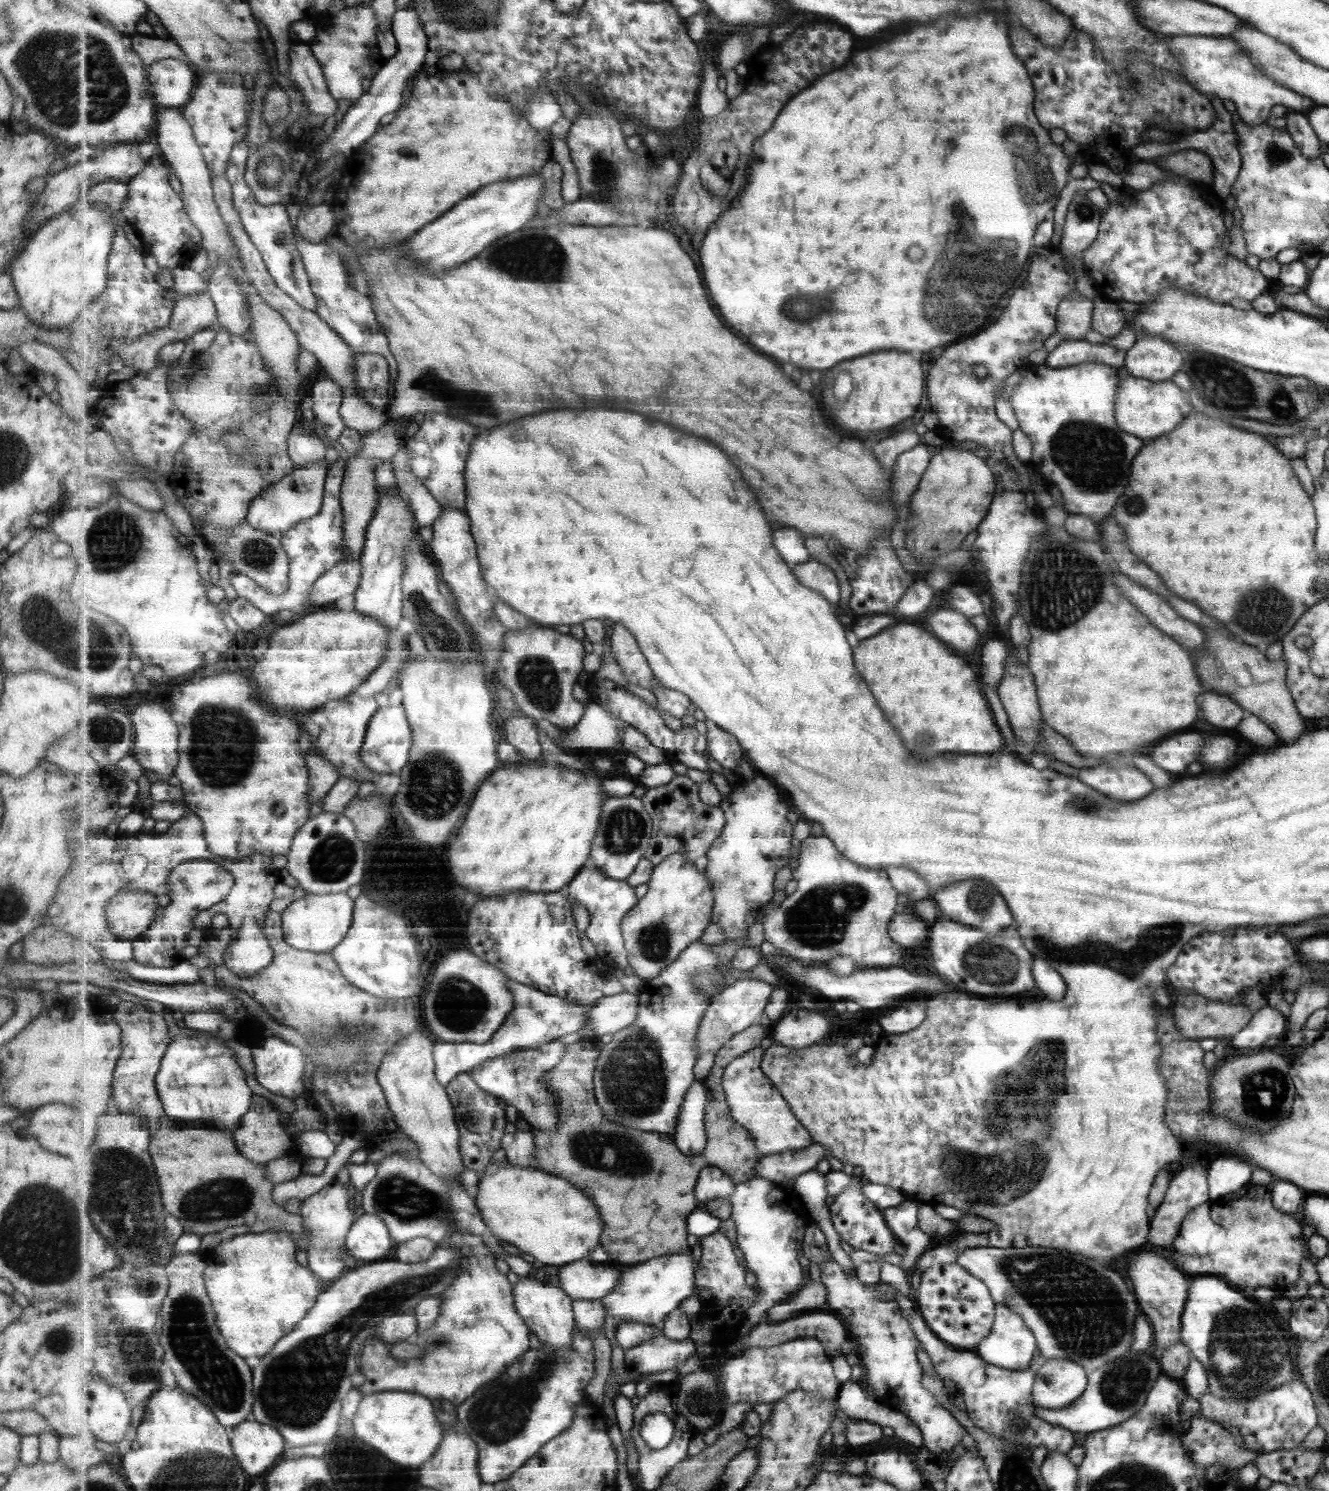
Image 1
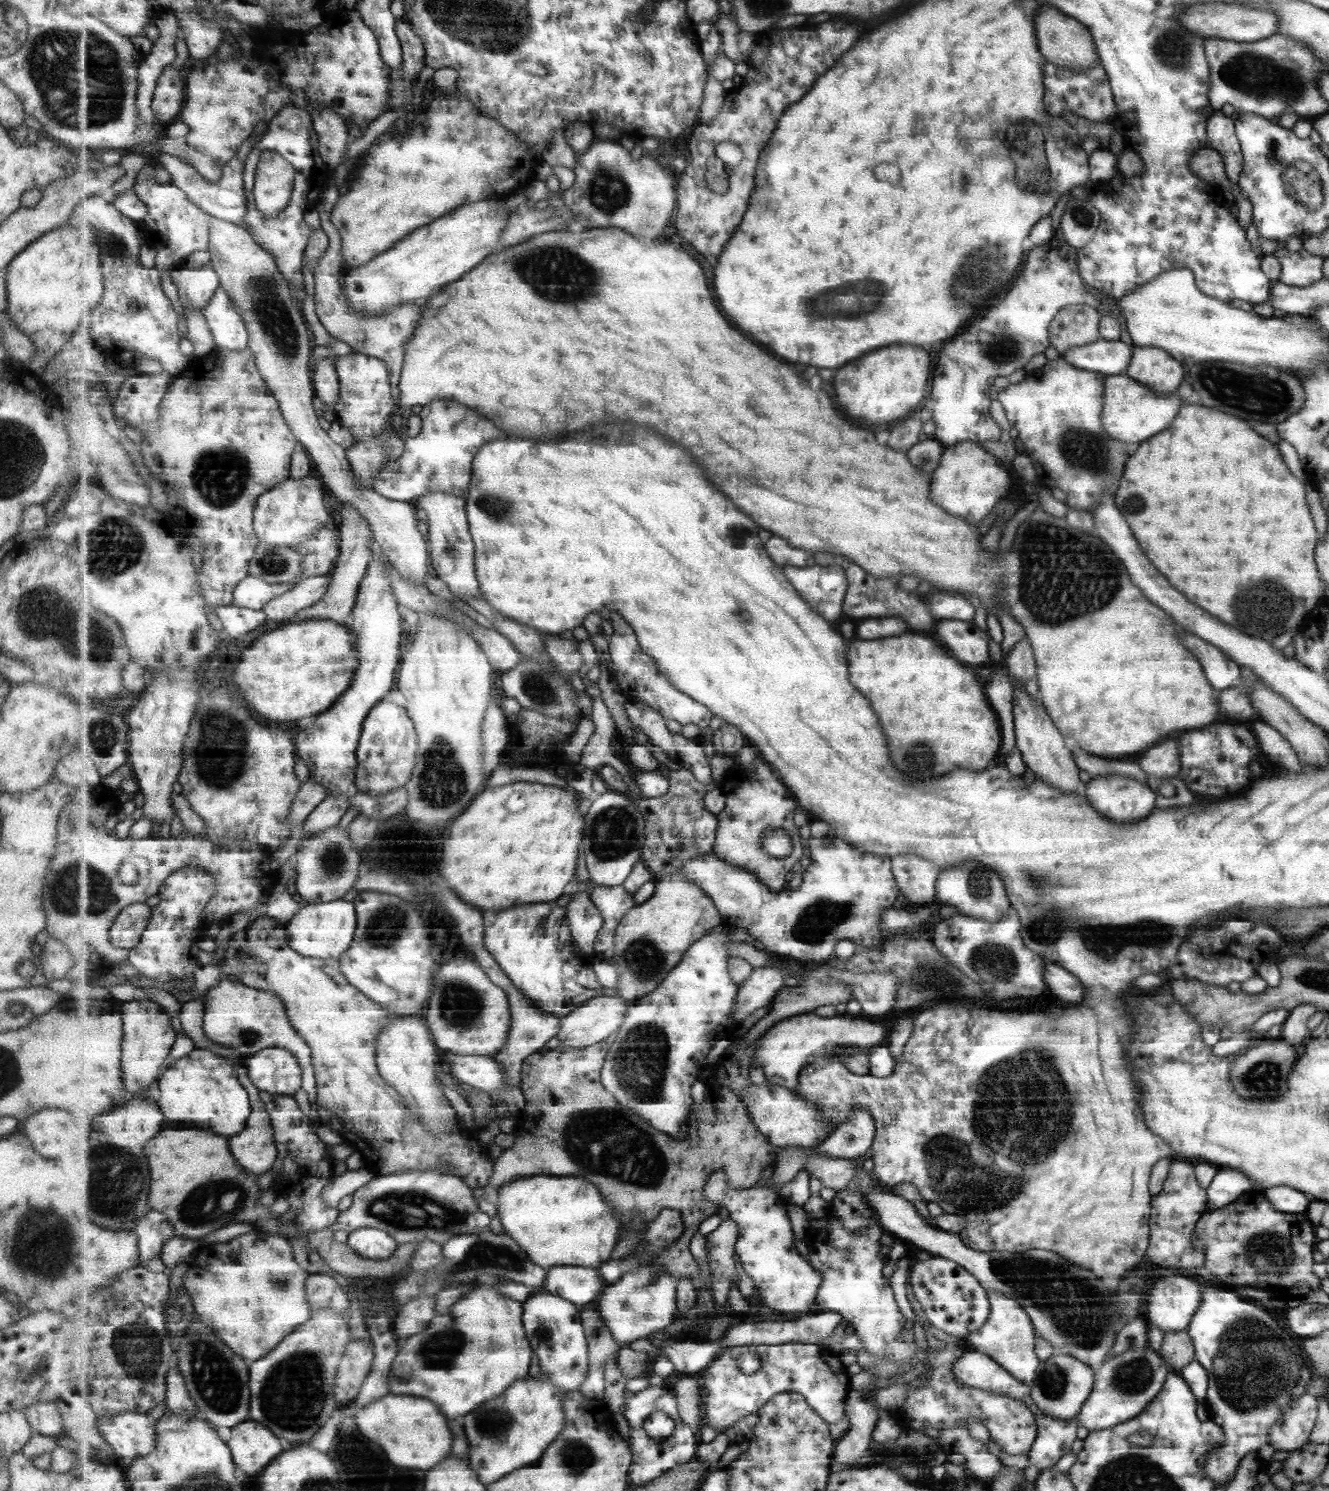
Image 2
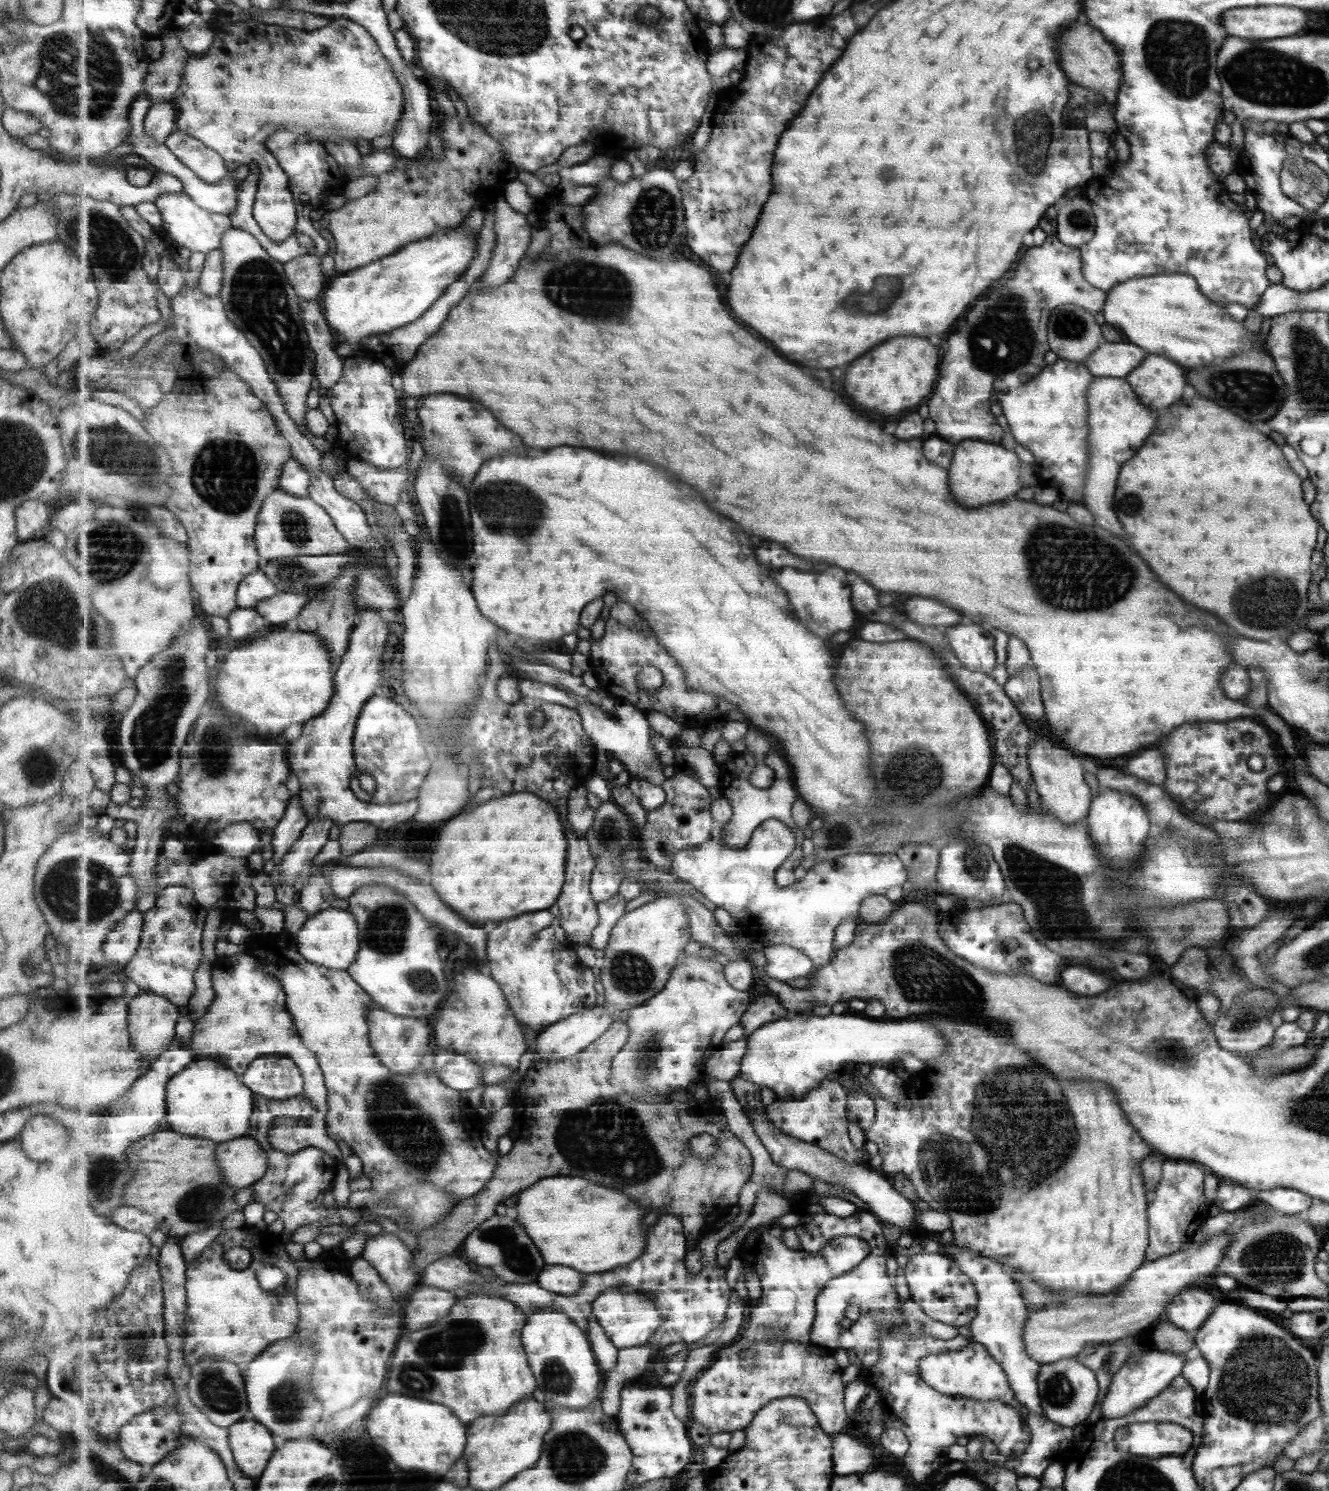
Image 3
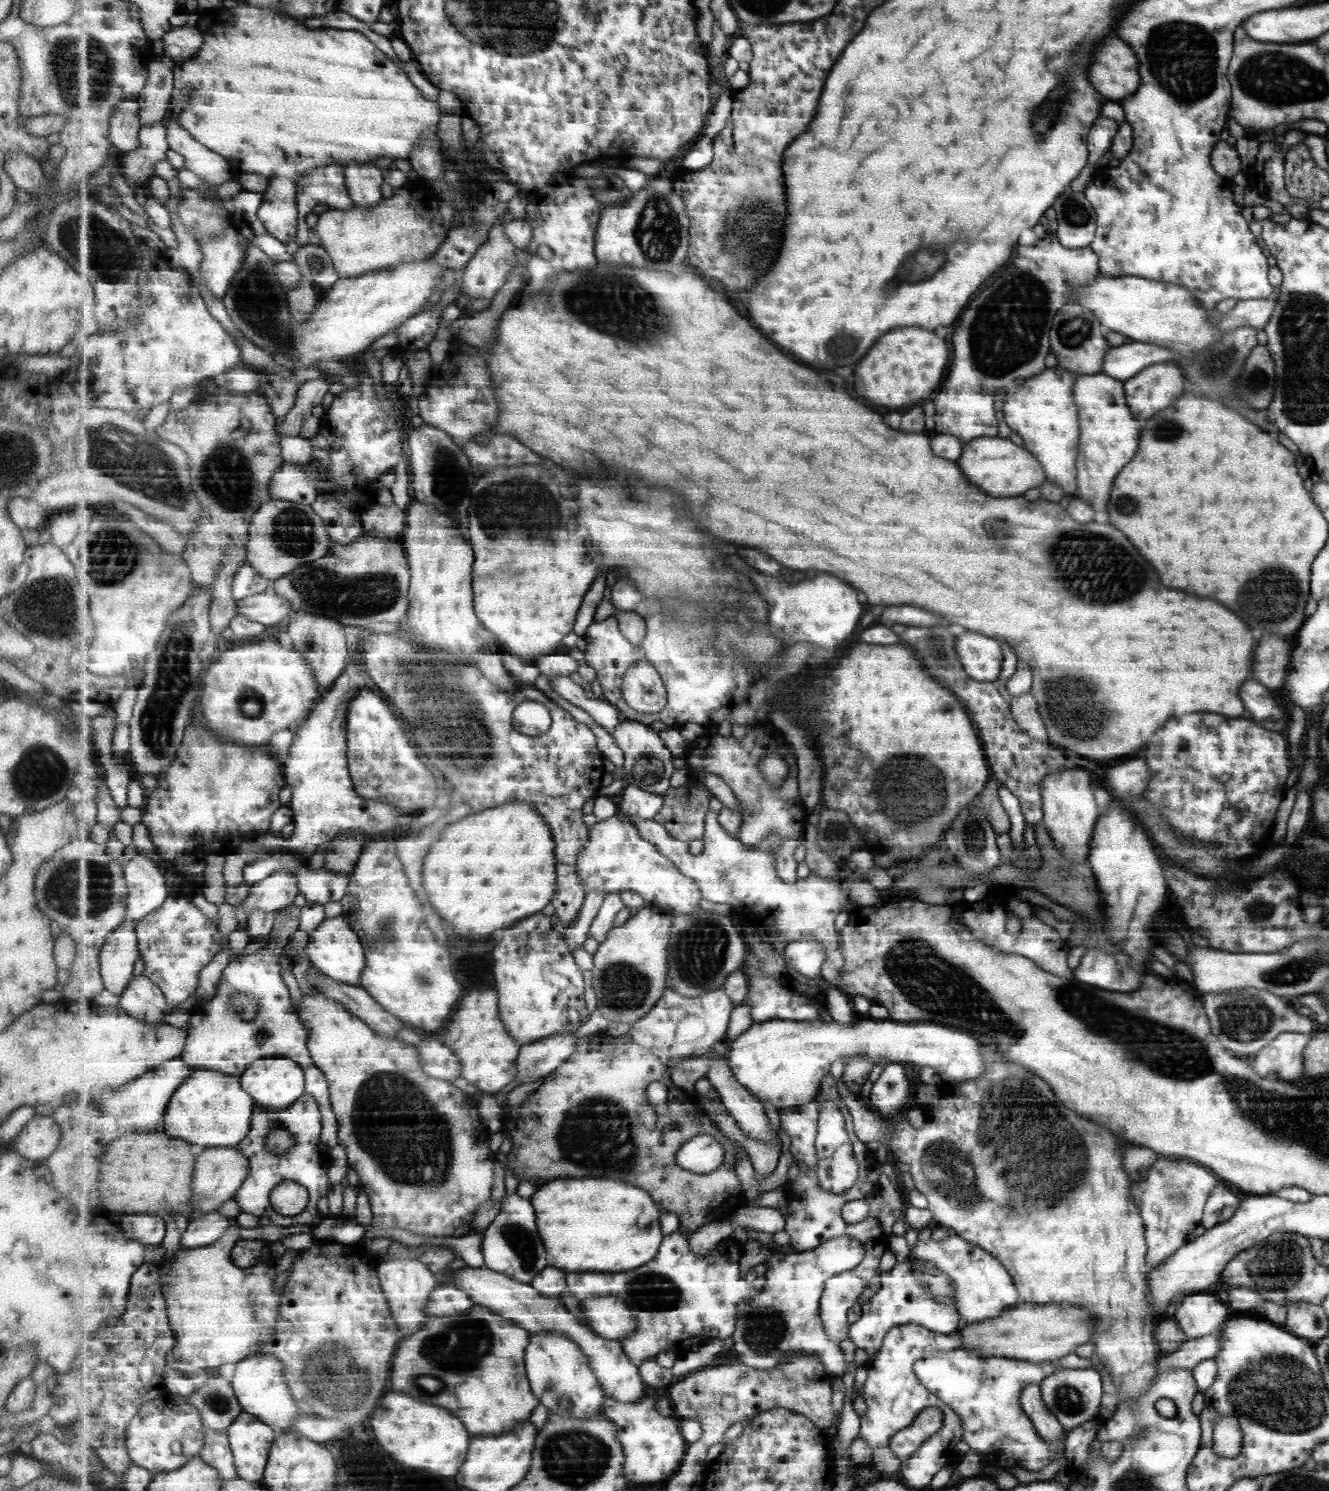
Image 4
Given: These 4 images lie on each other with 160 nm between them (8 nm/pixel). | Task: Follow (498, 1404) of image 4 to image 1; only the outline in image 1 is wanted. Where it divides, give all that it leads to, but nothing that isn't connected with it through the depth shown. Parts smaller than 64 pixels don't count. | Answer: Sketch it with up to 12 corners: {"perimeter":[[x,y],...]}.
{"perimeter":[[485,1238],[440,1294],[423,1356],[372,1336],[363,1397],[411,1391],[458,1407],[531,1348],[514,1284]]}

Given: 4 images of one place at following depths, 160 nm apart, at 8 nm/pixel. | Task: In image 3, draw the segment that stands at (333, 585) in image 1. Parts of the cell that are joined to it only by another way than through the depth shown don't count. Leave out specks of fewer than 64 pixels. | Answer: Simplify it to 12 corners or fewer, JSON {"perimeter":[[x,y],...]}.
{"perimeter":[[277,592],[256,610],[273,624],[297,620],[307,593]]}

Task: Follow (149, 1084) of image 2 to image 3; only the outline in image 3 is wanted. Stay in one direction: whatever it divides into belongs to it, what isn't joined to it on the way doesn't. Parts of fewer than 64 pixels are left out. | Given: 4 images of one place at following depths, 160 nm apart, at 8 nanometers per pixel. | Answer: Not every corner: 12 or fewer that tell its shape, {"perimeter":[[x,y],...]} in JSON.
{"perimeter":[[139,992],[129,1004],[135,1051],[153,1065],[175,1040],[180,1007]]}

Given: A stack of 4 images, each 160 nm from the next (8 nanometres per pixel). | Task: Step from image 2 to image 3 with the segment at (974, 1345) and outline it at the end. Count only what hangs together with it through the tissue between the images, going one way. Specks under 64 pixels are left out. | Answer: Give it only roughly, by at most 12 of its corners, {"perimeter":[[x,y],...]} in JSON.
{"perimeter":[[952,1243],[940,1254],[974,1284],[969,1339],[1002,1365],[1023,1410],[1043,1417],[1028,1312],[1003,1265]]}

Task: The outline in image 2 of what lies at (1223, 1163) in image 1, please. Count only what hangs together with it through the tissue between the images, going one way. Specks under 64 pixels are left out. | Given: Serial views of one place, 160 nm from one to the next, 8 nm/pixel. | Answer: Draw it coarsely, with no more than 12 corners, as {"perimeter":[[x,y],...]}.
{"perimeter":[[1217,1169],[1207,1192],[1209,1211],[1252,1188],[1237,1170]]}

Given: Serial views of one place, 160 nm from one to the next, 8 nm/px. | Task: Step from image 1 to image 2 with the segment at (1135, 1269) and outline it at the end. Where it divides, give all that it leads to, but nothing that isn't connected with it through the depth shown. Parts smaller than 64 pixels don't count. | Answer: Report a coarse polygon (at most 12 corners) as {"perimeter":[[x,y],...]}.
{"perimeter":[[1160,1269],[1142,1317],[1185,1331],[1202,1304],[1199,1284]]}

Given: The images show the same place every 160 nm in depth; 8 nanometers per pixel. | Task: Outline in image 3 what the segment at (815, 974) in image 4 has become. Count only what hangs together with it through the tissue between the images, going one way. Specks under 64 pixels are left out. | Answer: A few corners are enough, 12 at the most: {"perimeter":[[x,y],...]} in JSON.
{"perimeter":[[794,946],[766,947],[764,971],[787,982],[808,978],[814,962]]}

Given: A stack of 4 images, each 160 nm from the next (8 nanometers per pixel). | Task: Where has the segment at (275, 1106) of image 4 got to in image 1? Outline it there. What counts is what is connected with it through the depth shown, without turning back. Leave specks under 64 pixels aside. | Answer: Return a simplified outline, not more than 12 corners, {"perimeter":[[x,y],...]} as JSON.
{"perimeter":[[267,1034],[252,1050],[258,1083],[295,1100],[303,1085],[301,1048]]}

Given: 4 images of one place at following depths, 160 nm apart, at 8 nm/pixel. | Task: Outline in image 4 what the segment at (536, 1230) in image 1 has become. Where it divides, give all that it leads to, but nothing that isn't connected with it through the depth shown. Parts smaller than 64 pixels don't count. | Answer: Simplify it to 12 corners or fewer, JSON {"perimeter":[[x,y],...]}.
{"perimeter":[[575,1178],[530,1198],[555,1266],[624,1273],[658,1256],[642,1187]]}

